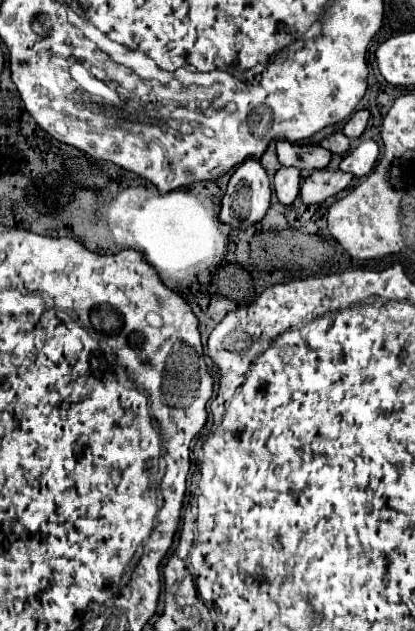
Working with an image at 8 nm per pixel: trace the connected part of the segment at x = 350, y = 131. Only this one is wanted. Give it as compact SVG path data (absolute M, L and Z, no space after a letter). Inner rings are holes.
M361 109L361 111L357 111L357 113L345 123L343 133L345 133L349 139L353 139L353 137L361 137L363 131L365 131L365 127L367 127L367 121L369 121L369 111Z

